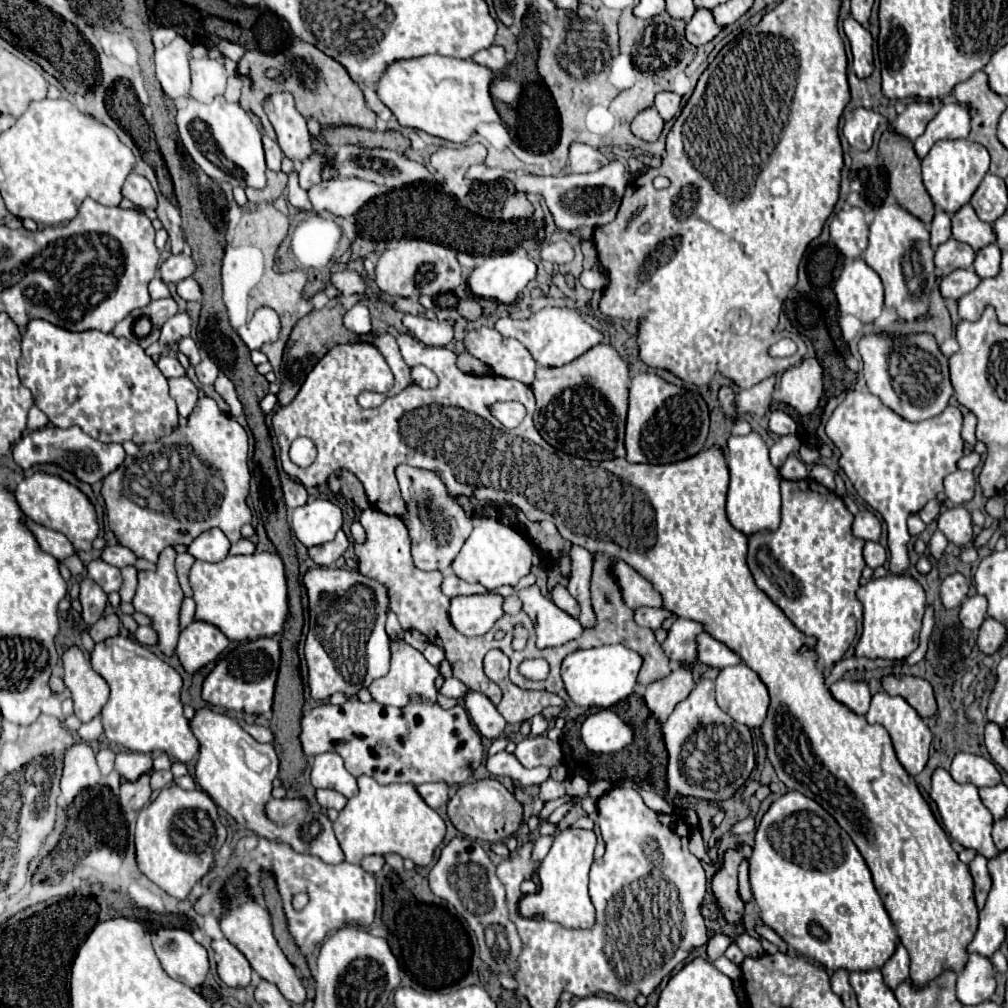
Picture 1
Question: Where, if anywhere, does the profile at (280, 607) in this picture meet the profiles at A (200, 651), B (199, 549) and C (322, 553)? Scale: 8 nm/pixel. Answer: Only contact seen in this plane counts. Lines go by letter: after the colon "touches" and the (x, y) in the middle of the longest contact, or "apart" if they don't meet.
A: touches (214, 625)
B: touches (210, 561)
C: apart

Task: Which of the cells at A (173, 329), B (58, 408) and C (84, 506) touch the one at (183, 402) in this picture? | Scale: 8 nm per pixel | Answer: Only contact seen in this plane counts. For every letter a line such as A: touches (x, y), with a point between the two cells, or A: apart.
A: apart
B: touches (172, 398)
C: apart

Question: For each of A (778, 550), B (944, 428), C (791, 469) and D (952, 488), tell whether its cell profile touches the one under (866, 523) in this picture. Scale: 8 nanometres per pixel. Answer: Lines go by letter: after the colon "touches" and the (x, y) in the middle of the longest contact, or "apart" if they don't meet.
A: touches (853, 532)
B: touches (874, 511)
C: apart
D: apart

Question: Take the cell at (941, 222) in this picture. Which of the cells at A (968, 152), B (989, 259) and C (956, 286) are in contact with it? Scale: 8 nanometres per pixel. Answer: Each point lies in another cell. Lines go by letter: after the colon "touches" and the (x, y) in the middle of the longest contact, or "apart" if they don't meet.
A: touches (944, 210)
B: apart
C: apart

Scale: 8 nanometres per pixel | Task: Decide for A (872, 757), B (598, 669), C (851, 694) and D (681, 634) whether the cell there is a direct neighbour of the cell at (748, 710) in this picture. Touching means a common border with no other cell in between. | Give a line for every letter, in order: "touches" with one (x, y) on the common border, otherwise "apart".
A: touches (765, 687)
B: apart
C: apart
D: apart

